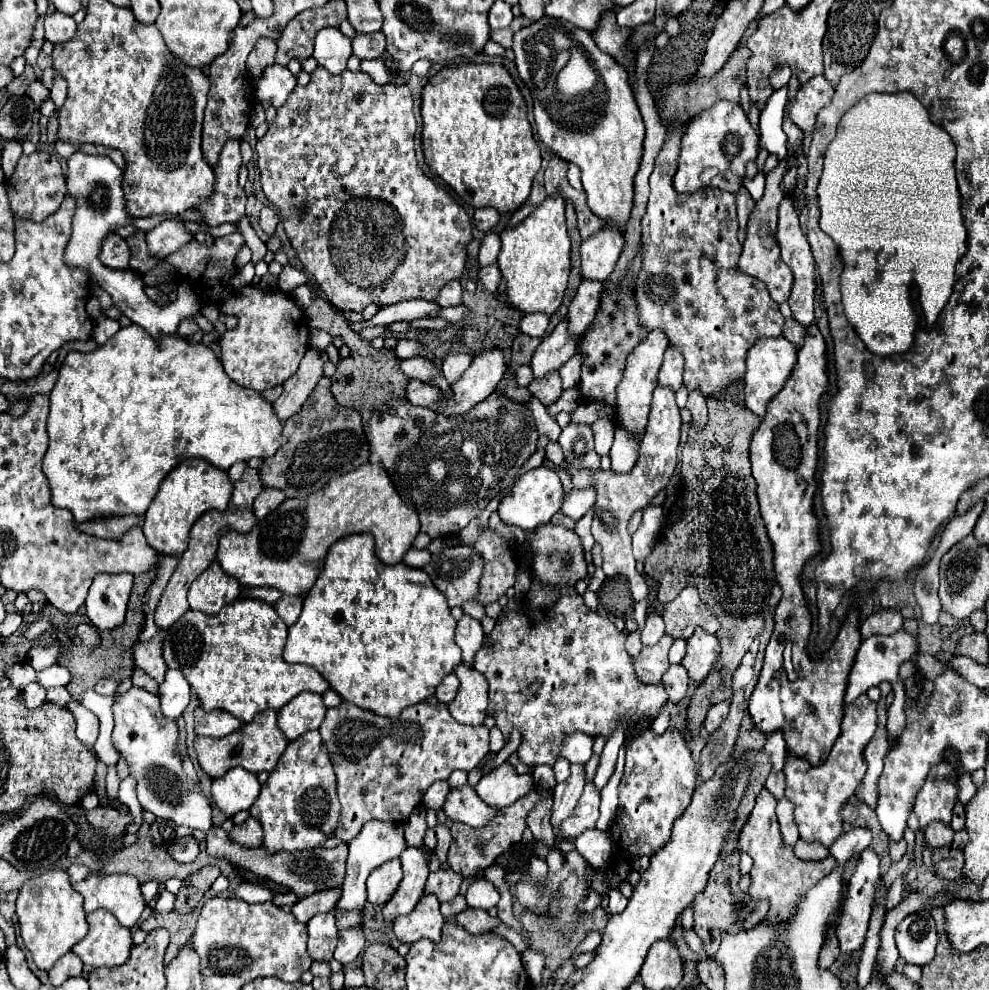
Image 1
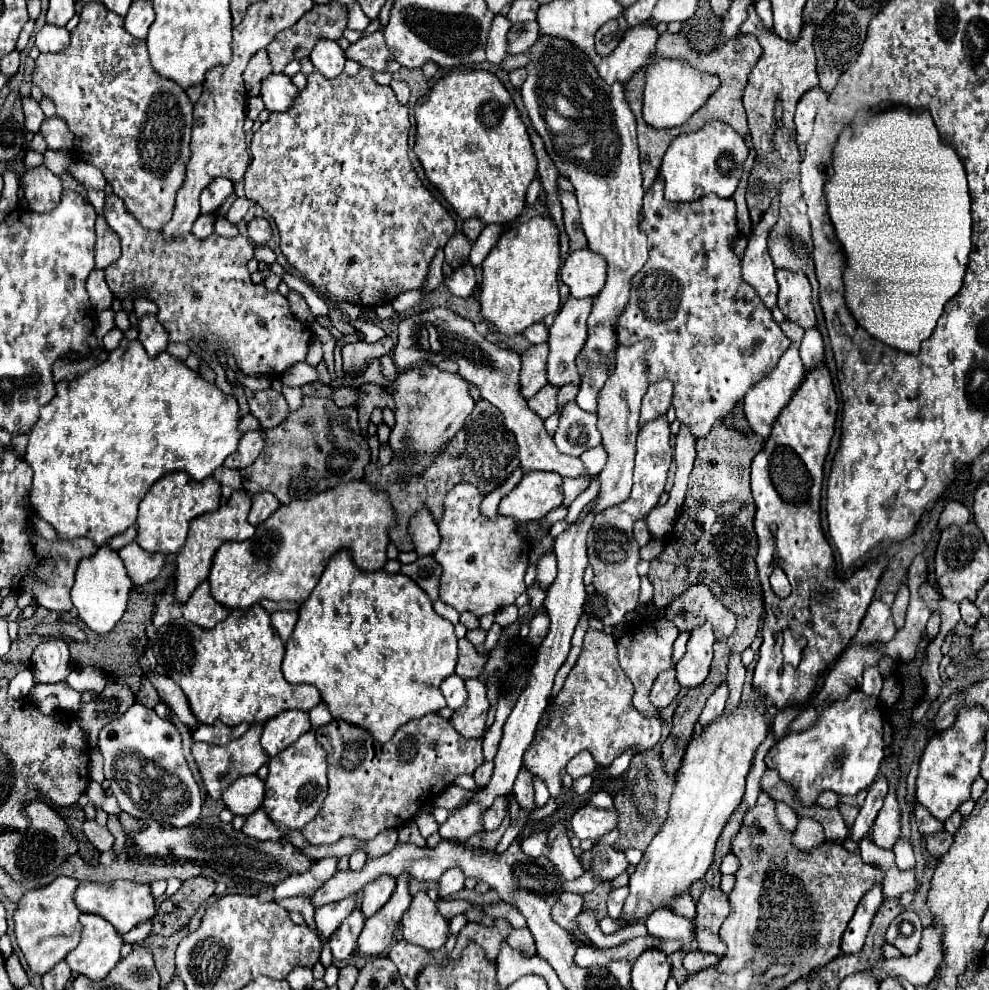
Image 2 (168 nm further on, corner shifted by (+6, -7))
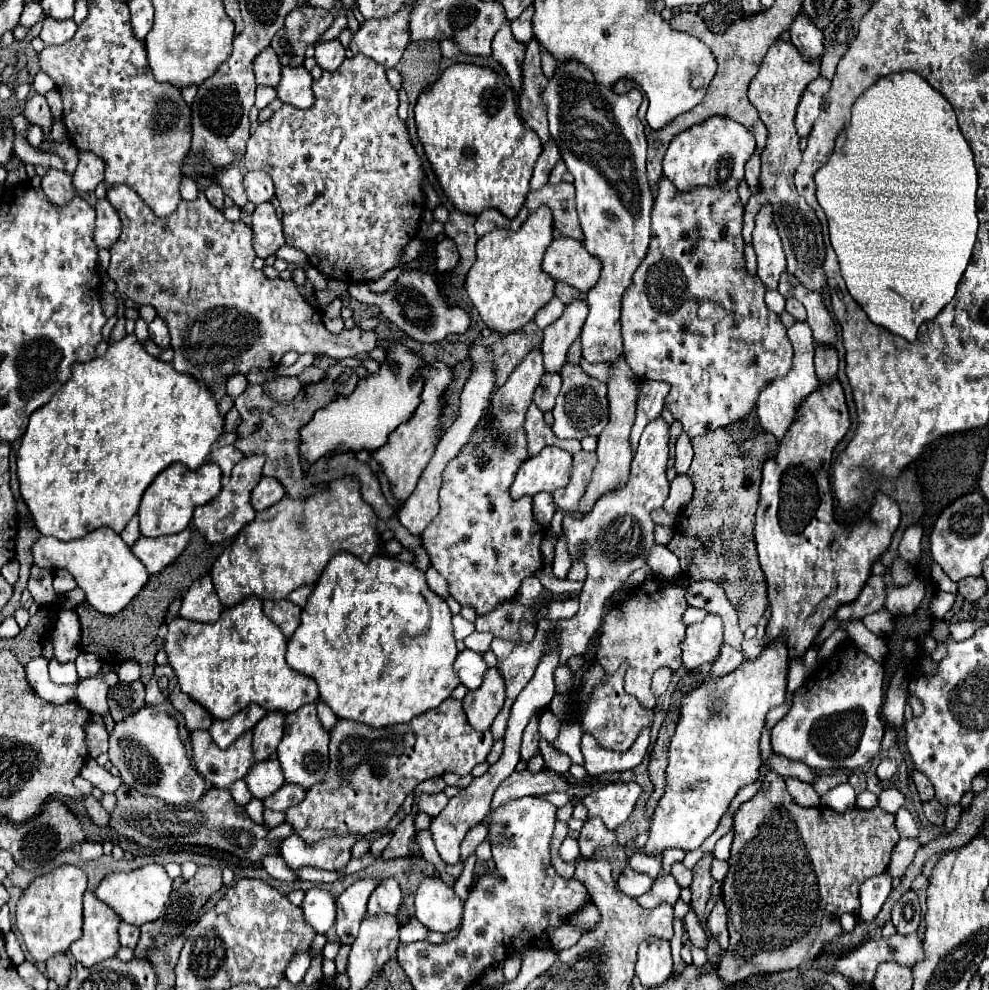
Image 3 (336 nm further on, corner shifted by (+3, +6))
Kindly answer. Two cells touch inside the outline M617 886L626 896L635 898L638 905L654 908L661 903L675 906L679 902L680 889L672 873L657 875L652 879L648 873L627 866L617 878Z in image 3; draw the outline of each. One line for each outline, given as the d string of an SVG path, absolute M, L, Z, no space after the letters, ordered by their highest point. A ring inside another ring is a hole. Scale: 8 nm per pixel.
M627 866L617 878L617 886L626 896L638 897L652 888L654 879L648 873L636 871Z
M671 872L666 875L657 875L652 888L649 888L647 893L635 897L635 901L645 908L654 908L661 903L675 906L679 902L680 889L677 879L673 877Z

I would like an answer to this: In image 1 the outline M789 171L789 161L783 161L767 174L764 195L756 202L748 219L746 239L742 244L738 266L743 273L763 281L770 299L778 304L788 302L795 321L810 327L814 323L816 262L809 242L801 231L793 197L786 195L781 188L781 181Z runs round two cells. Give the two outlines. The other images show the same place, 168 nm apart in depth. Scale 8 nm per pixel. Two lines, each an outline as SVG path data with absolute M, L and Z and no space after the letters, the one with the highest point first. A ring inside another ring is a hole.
M783 161L779 162L779 165L767 174L764 195L756 202L748 219L746 239L742 244L742 252L738 261L739 269L750 277L756 277L763 281L769 291L770 299L778 304L788 302L792 289L792 272L791 269L787 268L787 265L783 264L780 248L776 241L778 210L781 200L787 196L781 188L781 181L789 171L789 161Z
M787 195L781 200L778 210L778 227L776 231L776 241L780 248L780 256L783 264L792 272L792 289L788 299L789 308L792 312L792 318L801 323L801 325L810 327L814 323L814 294L816 290L816 262L814 261L812 249L807 242L807 238L801 231L799 217L793 204L793 197Z

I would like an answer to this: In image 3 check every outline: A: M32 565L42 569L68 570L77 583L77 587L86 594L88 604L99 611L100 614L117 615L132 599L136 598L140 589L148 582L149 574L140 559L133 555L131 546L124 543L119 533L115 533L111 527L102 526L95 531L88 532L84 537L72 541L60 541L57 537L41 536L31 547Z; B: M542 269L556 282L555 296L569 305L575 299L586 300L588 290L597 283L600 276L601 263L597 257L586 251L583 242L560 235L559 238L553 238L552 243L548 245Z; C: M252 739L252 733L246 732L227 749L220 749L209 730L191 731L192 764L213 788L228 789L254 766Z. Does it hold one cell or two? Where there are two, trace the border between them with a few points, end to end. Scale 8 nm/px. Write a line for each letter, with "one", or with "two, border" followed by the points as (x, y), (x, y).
A: one
B: two, border (556, 282), (565, 282), (585, 295)
C: one

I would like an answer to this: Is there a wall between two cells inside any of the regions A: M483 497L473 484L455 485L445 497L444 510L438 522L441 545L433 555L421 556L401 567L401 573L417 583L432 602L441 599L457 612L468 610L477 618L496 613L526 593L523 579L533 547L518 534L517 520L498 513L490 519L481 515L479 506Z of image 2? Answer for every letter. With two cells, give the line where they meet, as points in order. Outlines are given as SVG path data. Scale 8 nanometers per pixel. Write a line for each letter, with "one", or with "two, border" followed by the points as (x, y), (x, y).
A: two, border (432, 555), (431, 557), (441, 568), (440, 598)

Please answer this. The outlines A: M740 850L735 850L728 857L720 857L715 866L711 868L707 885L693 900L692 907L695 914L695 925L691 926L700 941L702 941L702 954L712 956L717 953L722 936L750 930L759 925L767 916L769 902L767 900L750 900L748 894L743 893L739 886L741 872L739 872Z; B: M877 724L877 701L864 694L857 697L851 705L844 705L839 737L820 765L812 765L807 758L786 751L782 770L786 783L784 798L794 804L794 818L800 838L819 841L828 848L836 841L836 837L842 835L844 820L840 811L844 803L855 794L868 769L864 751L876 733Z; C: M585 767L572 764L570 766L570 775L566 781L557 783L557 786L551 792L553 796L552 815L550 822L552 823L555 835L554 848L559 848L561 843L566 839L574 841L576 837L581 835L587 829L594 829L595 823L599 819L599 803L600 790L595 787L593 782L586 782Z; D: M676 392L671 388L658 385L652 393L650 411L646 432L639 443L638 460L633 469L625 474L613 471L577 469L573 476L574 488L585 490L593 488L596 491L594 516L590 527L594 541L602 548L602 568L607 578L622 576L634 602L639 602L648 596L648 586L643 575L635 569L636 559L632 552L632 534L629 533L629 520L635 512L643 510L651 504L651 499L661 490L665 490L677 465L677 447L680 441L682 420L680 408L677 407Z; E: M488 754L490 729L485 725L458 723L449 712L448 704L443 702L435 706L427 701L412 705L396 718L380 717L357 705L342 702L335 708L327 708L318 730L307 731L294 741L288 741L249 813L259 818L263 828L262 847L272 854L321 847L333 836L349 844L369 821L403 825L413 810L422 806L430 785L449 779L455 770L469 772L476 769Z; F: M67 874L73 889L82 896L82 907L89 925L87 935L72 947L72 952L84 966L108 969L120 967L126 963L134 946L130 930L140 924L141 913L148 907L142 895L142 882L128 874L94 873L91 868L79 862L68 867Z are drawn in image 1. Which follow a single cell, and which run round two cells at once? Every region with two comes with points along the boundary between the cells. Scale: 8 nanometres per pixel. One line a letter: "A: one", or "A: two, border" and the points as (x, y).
A: one
B: one
C: two, border (586, 782), (583, 785), (583, 790), (573, 811), (559, 826), (559, 831), (566, 838)
D: one
E: two, border (318, 730), (333, 768), (336, 797), (339, 803), (338, 820), (335, 823), (333, 835)
F: two, border (86, 914), (98, 908), (107, 909), (120, 924), (129, 930)

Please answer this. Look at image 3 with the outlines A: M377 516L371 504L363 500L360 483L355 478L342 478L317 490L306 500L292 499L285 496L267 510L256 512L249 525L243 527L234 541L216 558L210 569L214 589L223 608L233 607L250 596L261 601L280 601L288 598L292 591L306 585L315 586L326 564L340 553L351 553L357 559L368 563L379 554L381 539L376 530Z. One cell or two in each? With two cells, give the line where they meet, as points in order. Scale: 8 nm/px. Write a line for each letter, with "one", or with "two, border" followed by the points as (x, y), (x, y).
A: one

